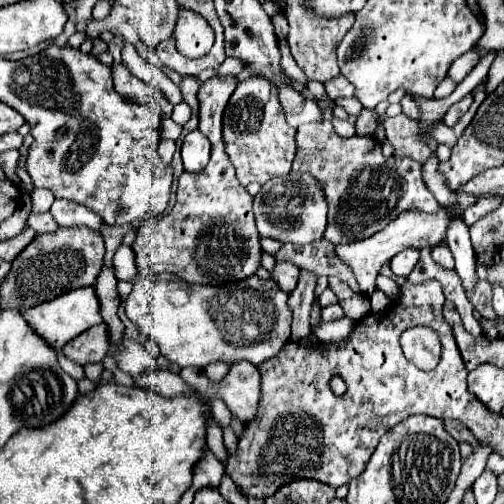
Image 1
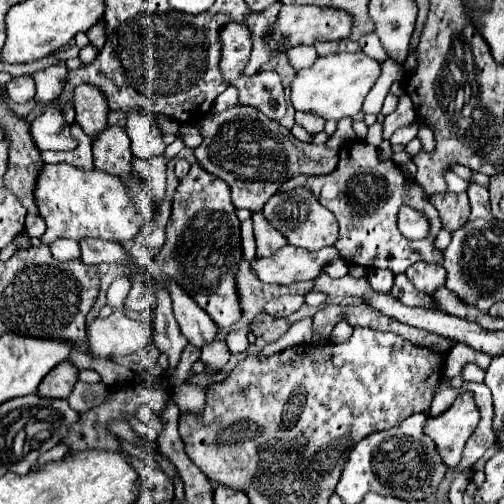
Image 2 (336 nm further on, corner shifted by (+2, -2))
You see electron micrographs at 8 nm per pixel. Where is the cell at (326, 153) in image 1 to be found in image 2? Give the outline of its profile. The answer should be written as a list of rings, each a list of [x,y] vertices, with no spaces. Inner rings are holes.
[[[361,140],[351,142],[339,150],[339,164],[335,172],[323,176],[298,174],[288,179],[281,190],[293,190],[299,184],[311,188],[315,196],[319,196],[321,204],[335,214],[339,230],[347,230],[347,256],[361,252],[361,258],[347,258],[347,262],[365,268],[391,268],[395,274],[405,272],[417,260],[443,264],[443,252],[435,248],[435,238],[443,228],[439,212],[417,182],[407,182],[405,174],[393,160],[379,158],[379,150],[375,146]],[[401,204],[409,204],[429,216],[431,232],[425,240],[409,240],[399,232],[397,210]]]

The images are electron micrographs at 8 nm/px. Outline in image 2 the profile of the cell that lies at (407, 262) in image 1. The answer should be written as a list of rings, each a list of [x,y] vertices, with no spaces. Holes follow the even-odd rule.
[[[375,268],[375,270],[369,272],[367,280],[369,280],[369,284],[371,284],[371,288],[375,292],[389,292],[393,288],[395,274],[391,270],[379,270],[379,268]]]

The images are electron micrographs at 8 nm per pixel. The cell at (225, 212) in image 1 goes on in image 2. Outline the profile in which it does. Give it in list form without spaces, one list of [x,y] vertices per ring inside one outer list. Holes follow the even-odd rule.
[[[197,162],[189,174],[179,180],[173,194],[171,218],[165,228],[165,244],[155,256],[153,264],[145,270],[137,270],[131,278],[131,290],[125,298],[125,308],[135,312],[151,312],[157,306],[157,290],[167,290],[167,280],[179,284],[221,328],[227,330],[241,320],[243,310],[237,290],[237,270],[243,262],[241,246],[241,222],[231,202],[231,190],[227,182],[205,172]],[[145,276],[155,278],[153,284],[145,282]]]

